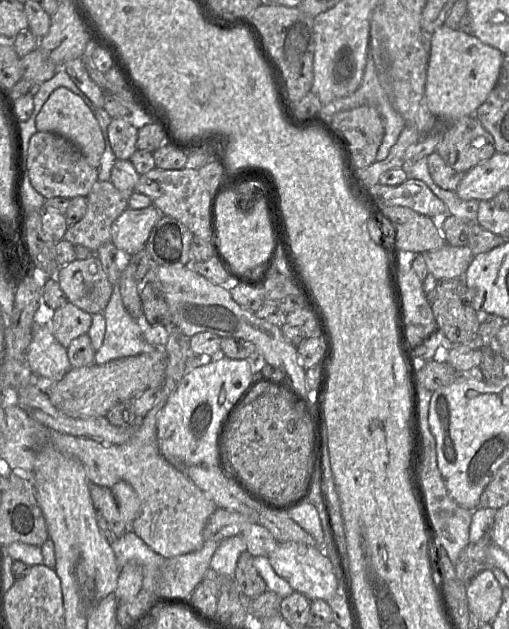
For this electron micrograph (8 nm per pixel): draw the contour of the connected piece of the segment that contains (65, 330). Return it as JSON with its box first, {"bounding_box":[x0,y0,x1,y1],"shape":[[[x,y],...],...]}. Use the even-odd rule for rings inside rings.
{"bounding_box":[51,301,91,348],"shape":[[[68,301],[52,312],[51,331],[56,340],[67,348],[72,340],[88,334],[91,323],[91,314]]]}

